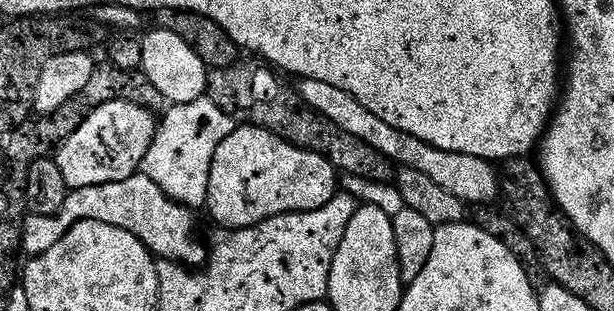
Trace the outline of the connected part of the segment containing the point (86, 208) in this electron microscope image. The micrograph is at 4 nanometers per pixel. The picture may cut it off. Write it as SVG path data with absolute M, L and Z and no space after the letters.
M137 172L126 180L118 180L114 184L98 184L90 188L69 190L64 207L57 214L42 216L29 213L24 219L22 231L22 250L25 255L35 256L54 248L74 224L82 220L98 220L102 224L114 224L114 228L122 228L122 232L130 232L157 259L166 262L179 262L189 268L200 268L208 261L210 253L207 245L200 243L196 235L197 215L186 206L181 206L154 180L150 180Z

